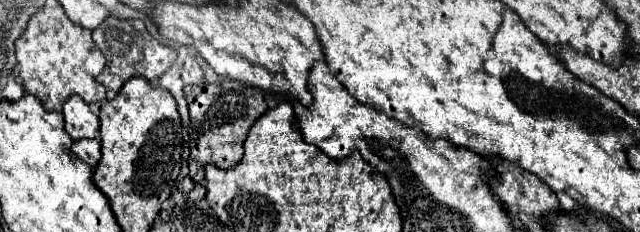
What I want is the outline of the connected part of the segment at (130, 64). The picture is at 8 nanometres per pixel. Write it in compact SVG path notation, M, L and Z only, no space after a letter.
M109 16L107 20L103 20L103 24L99 24L99 28L93 30L93 40L107 58L107 68L103 68L103 72L95 80L115 92L119 92L119 88L133 76L157 80L177 58L177 52L173 48L161 44L147 32L143 20L123 20Z

